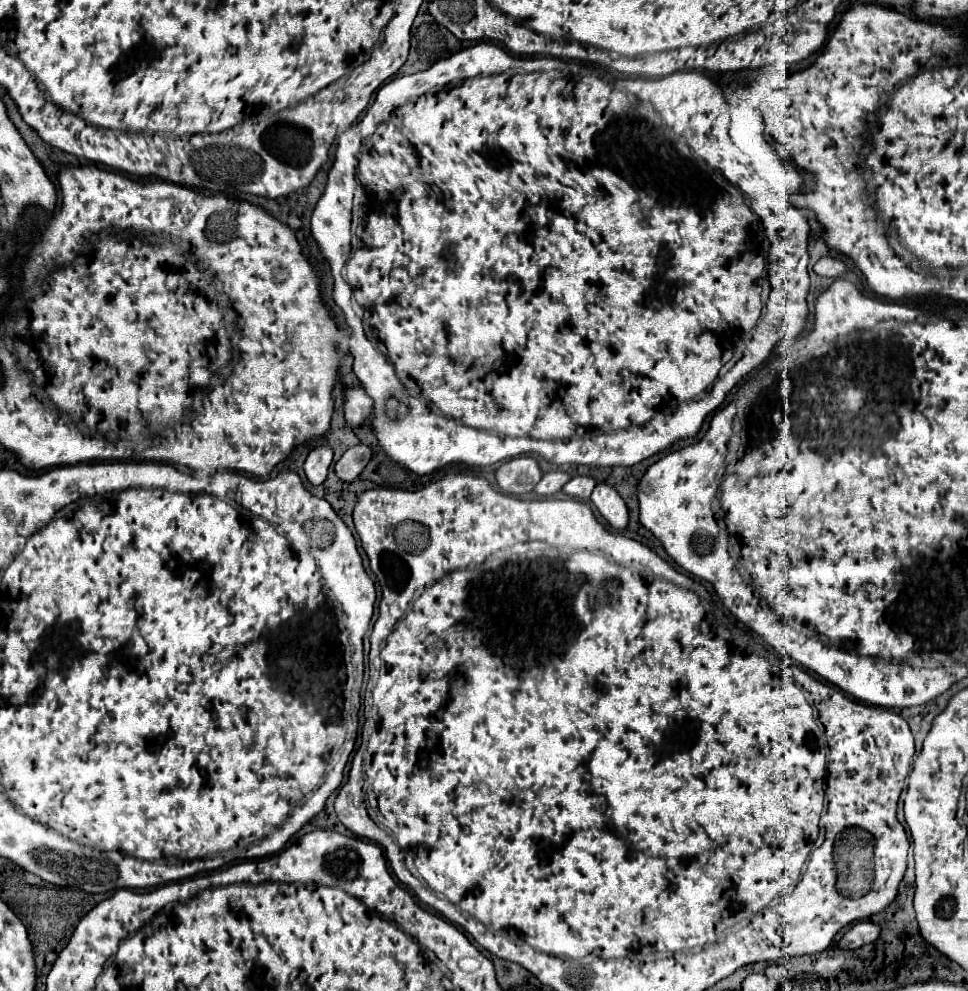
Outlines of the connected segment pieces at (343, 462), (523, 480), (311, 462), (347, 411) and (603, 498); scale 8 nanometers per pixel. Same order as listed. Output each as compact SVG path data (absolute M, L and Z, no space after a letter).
M358 443L358 445L350 447L350 449L336 461L334 471L336 471L336 475L338 475L342 481L354 481L354 479L362 473L362 469L364 469L366 463L370 461L370 457L372 457L370 447Z
M514 457L496 469L496 483L504 493L530 493L542 479L542 471L534 457Z
M326 445L314 447L304 461L304 473L312 485L322 485L326 481L330 465L332 465L332 449Z
M348 387L344 391L344 415L350 425L368 425L372 415L372 399L362 387Z
M596 485L590 501L596 505L600 515L610 523L610 527L624 529L628 525L628 507L624 499L618 495L618 491L610 485Z

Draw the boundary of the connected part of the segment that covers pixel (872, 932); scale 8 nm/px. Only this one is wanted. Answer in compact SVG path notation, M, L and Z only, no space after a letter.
M860 921L852 925L840 939L840 949L858 949L868 943L874 943L880 937L880 925L872 921Z

